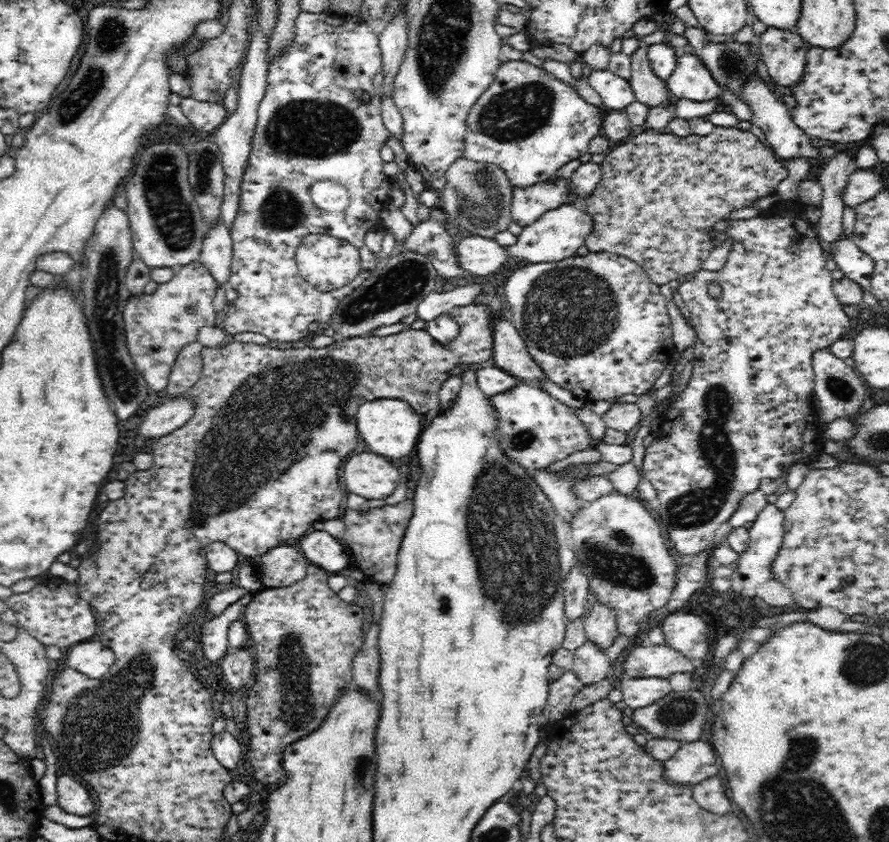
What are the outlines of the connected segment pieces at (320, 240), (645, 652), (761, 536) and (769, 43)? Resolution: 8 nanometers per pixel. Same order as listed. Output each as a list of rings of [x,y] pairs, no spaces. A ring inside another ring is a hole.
[[[307,235],[296,250],[296,262],[302,278],[320,292],[338,291],[355,279],[361,269],[359,250],[346,240],[331,235]]]
[[[662,644],[636,646],[623,663],[625,677],[667,679],[677,672],[694,674],[695,667],[680,652]]]
[[[768,503],[749,528],[749,535],[748,548],[742,554],[738,554],[737,568],[732,576],[732,590],[742,592],[752,599],[756,596],[758,586],[772,579],[771,564],[776,558],[784,536],[784,511],[775,504]]]
[[[768,27],[757,39],[768,75],[780,86],[796,86],[804,76],[806,42],[794,30]]]

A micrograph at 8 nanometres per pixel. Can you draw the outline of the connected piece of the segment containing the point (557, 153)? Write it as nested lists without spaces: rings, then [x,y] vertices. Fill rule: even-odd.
[[[524,60],[502,61],[492,84],[470,110],[463,157],[500,166],[513,187],[542,183],[565,164],[589,152],[592,138],[602,134],[605,112],[600,107],[587,104],[572,85],[558,80],[543,67]]]

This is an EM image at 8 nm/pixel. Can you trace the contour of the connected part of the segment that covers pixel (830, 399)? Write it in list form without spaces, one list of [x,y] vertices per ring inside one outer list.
[[[828,348],[814,352],[812,366],[815,375],[813,392],[816,398],[820,400],[820,415],[818,418],[826,424],[843,416],[854,418],[862,408],[864,396],[866,396],[866,387],[852,366],[848,366],[844,360],[832,354]]]

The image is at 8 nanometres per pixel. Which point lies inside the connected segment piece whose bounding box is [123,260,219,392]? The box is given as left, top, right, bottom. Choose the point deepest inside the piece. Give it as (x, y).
(157, 326)

